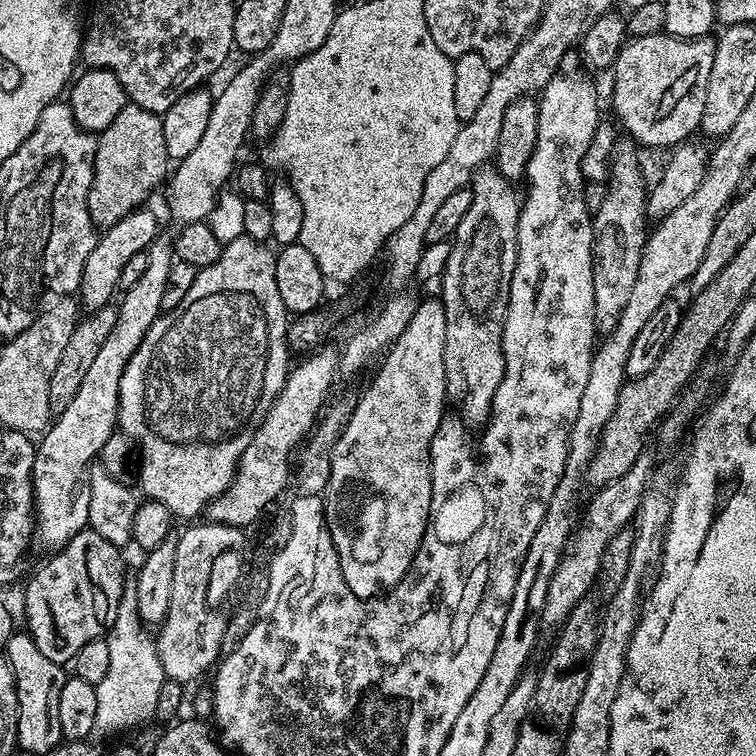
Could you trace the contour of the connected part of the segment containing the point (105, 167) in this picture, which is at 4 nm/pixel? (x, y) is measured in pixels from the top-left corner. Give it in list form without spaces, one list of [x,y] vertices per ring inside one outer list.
[[[129,102],[122,110],[122,114],[118,114],[118,118],[114,118],[114,122],[110,122],[110,126],[106,126],[106,130],[99,133],[96,142],[94,174],[92,175],[92,185],[88,195],[88,209],[90,210],[92,223],[96,225],[97,229],[103,230],[114,226],[114,222],[122,222],[122,218],[126,218],[126,214],[136,211],[147,201],[144,199],[160,183],[160,187],[165,183],[169,172],[170,161],[166,150],[163,119],[157,113]]]

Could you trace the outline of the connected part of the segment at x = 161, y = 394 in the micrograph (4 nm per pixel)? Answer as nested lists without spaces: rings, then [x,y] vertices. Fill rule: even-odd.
[[[239,236],[230,243],[223,245],[220,250],[218,262],[199,269],[194,278],[194,286],[186,290],[186,298],[177,308],[171,309],[167,314],[162,314],[146,330],[138,350],[124,367],[124,373],[120,379],[120,410],[118,413],[119,431],[125,432],[135,440],[140,449],[138,456],[144,461],[140,464],[140,488],[149,500],[162,502],[172,511],[173,517],[196,516],[207,509],[208,504],[214,498],[218,498],[231,486],[232,480],[236,477],[236,465],[240,455],[250,446],[250,438],[254,438],[256,428],[263,422],[264,416],[270,410],[270,406],[278,398],[282,390],[284,380],[290,371],[288,356],[290,349],[287,340],[287,330],[290,323],[290,314],[282,306],[282,297],[278,294],[278,278],[274,278],[274,266],[276,257],[273,249],[268,249],[267,243],[259,240],[251,240],[249,236]]]

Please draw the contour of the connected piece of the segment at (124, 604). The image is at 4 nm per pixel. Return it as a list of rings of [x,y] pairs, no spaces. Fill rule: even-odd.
[[[125,587],[119,604],[115,605],[105,640],[109,647],[110,663],[102,682],[96,685],[98,698],[93,733],[110,734],[122,730],[146,716],[151,717],[158,700],[158,692],[166,679],[155,643],[144,634],[145,627],[138,614],[135,587]]]

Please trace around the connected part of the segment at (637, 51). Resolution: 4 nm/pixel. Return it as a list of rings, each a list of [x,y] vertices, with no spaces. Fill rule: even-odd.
[[[667,34],[650,38],[632,38],[621,48],[614,65],[616,77],[612,80],[612,108],[619,127],[624,128],[637,145],[648,148],[671,149],[687,141],[692,131],[700,128],[700,119],[706,106],[706,86],[710,82],[710,66],[714,62],[716,40],[679,40]]]

